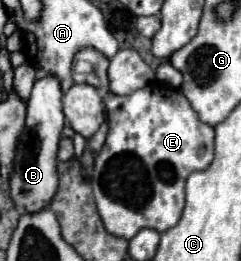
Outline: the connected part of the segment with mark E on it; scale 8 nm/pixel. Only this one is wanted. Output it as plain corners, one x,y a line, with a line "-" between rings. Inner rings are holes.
146,85
126,97
106,93
104,105
108,109
110,131
104,151
94,157
92,189
106,231
116,237
132,239
144,227
160,233
174,227
184,209
186,177
192,171
206,169
214,159
214,127
200,121
198,113
192,109
180,89
168,89
162,85

